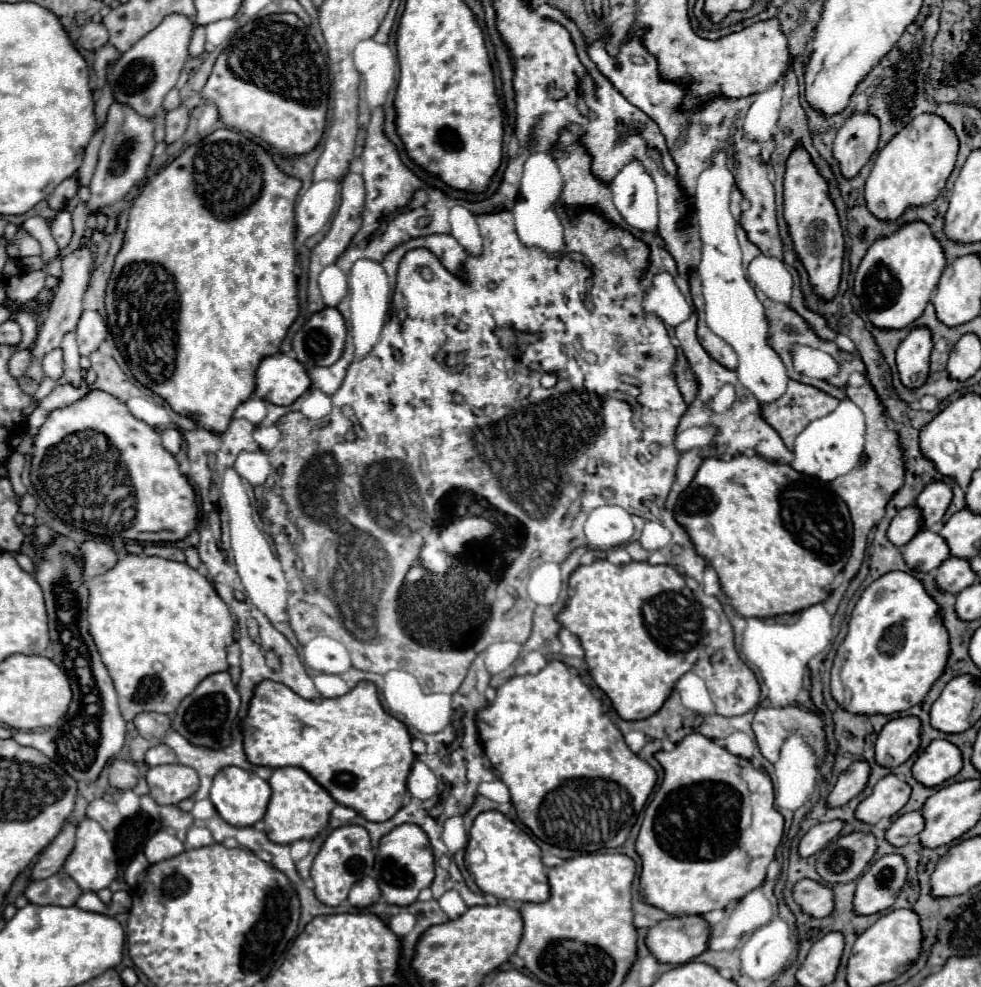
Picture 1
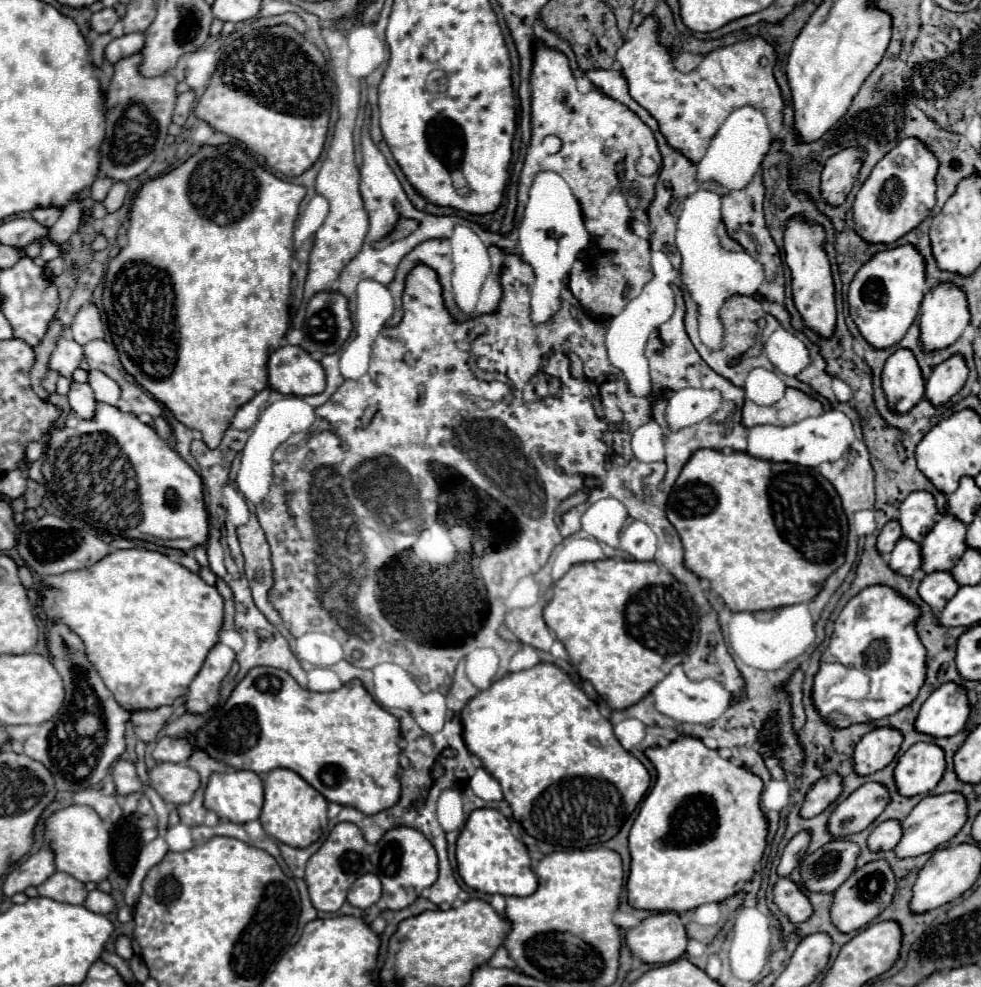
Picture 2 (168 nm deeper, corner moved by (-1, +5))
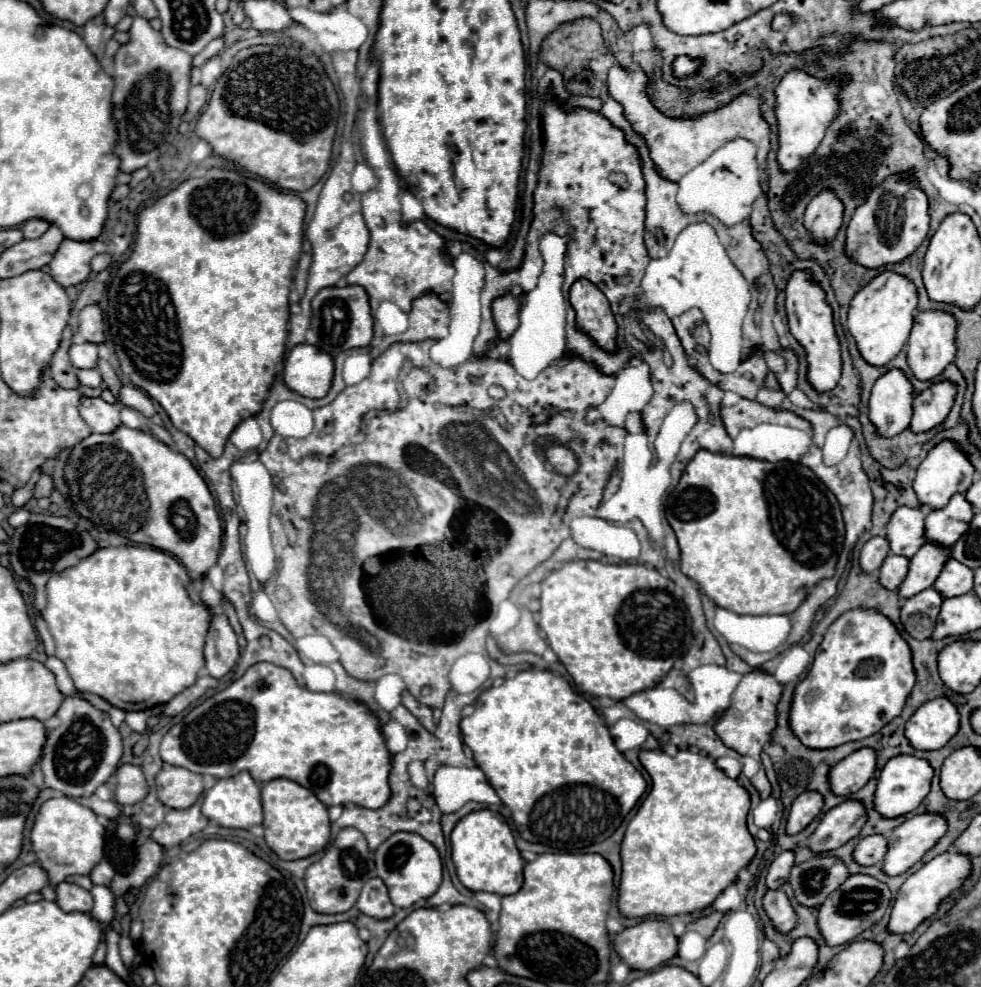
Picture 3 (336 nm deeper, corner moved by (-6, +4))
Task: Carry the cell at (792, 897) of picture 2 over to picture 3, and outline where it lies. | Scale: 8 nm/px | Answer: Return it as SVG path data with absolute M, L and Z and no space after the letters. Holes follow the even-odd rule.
M768 890L766 896L764 896L764 910L768 912L768 916L772 918L774 926L786 934L790 932L796 922L798 922L798 916L796 916L796 910L792 908L788 896L784 890Z

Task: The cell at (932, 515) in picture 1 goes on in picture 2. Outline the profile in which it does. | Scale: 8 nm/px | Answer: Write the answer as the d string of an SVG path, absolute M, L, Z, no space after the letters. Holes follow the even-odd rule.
M925 491L911 493L899 505L899 515L897 515L897 521L901 523L903 529L903 537L921 543L923 537L933 529L935 515L937 515L937 507L931 493Z

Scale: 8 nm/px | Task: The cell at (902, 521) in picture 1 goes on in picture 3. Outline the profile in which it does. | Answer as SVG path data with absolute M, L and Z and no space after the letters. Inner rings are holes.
M874 536L870 538L860 552L860 568L864 572L876 572L880 570L884 558L890 554L890 542L886 536Z

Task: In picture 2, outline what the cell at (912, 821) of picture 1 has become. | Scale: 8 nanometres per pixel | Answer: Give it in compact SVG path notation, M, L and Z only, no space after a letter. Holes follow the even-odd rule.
M891 819L891 821L879 823L871 831L871 835L867 839L867 847L871 851L889 851L889 849L895 849L899 839L901 839L901 823Z

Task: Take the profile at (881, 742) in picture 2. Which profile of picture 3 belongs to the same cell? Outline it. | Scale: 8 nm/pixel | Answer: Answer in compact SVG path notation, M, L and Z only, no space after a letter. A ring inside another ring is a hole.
M860 748L848 758L840 760L830 774L830 786L834 794L848 796L858 792L876 772L876 750Z

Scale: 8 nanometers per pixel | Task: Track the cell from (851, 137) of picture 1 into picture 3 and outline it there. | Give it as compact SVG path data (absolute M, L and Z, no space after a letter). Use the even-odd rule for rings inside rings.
M822 190L818 192L804 214L804 226L814 234L818 242L832 240L842 226L844 216L844 202L834 190Z

